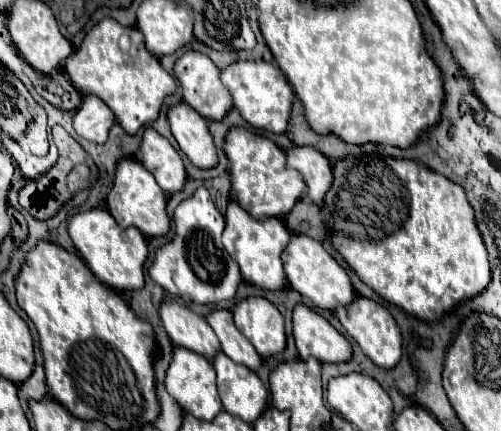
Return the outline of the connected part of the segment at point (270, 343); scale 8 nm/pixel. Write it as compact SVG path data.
M247 297L233 309L235 327L251 341L261 357L277 355L285 349L283 317L275 305L263 297Z

